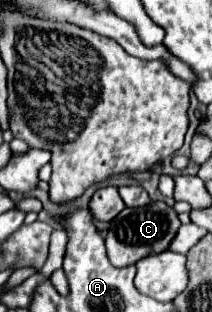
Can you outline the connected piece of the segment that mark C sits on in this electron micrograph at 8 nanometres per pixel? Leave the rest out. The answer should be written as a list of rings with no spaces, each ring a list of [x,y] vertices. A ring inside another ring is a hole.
[[[150,202],[148,206],[140,206],[140,208],[124,208],[112,222],[106,234],[106,250],[108,250],[108,258],[114,266],[128,266],[138,262],[140,258],[144,258],[142,254],[158,254],[164,252],[170,244],[170,240],[174,238],[176,230],[180,226],[180,220],[174,212],[174,208],[170,208],[164,202]],[[126,246],[128,252],[132,252],[134,256],[126,256]]]

